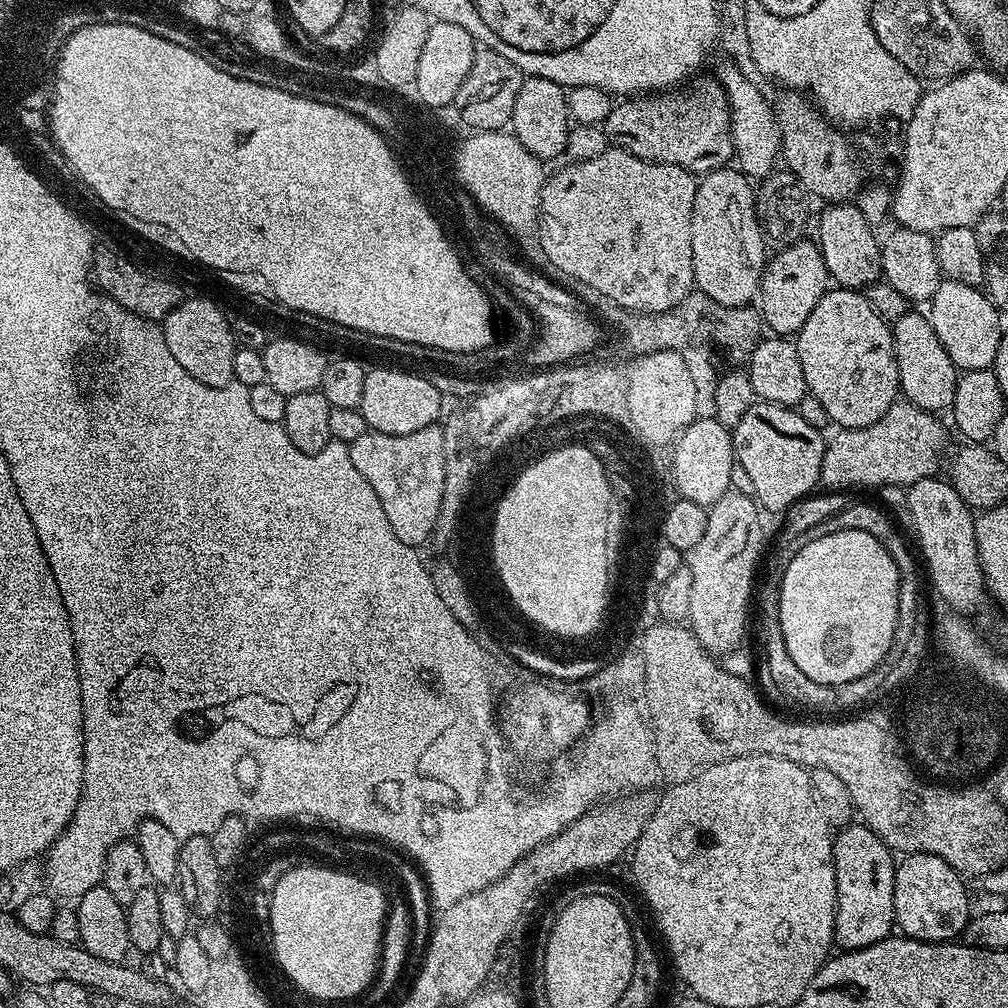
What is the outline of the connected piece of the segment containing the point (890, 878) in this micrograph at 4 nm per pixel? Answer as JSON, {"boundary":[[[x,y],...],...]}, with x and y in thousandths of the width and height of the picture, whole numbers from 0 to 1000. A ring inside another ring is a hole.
{"boundary":[[[853,815],[828,830],[827,844],[831,892],[828,936],[834,941],[848,942],[880,933],[886,928],[889,912],[890,858],[887,853],[885,857],[886,846],[864,821]]]}

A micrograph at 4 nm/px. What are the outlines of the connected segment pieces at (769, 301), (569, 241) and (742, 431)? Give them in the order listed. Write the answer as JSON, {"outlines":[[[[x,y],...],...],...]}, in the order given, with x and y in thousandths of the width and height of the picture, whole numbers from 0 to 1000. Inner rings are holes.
{"outlines":[[[[795,236],[781,244],[775,245],[770,255],[761,259],[758,276],[754,284],[753,293],[758,294],[756,313],[767,325],[767,330],[782,335],[793,330],[794,324],[804,315],[804,310],[812,304],[823,286],[823,275],[819,260],[813,250],[813,241],[806,242],[801,236]]],[[[610,145],[593,153],[593,157],[587,157],[576,163],[564,162],[563,166],[558,168],[553,175],[548,176],[547,174],[541,180],[540,188],[536,193],[536,210],[541,219],[545,218],[544,230],[548,233],[540,238],[540,250],[545,254],[546,262],[555,267],[563,267],[563,270],[569,270],[579,278],[586,279],[595,294],[604,294],[613,305],[624,306],[625,309],[631,310],[630,312],[663,310],[678,300],[682,294],[687,293],[690,281],[688,256],[687,255],[687,213],[690,199],[691,176],[679,167],[668,163],[650,163],[647,159],[638,159]]],[[[749,399],[736,411],[736,419],[732,419],[725,426],[726,446],[731,461],[738,463],[742,476],[746,479],[745,487],[752,497],[755,505],[777,509],[786,500],[797,496],[807,487],[809,480],[814,479],[813,467],[817,458],[818,434],[813,434],[813,429],[802,417],[797,417],[793,408],[785,404],[774,404],[770,401]]]]}

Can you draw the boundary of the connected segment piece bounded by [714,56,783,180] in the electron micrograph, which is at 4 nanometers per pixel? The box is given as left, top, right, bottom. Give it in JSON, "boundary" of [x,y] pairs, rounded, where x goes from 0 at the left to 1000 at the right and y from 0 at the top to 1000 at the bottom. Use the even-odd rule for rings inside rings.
{"boundary":[[[716,56],[710,62],[708,77],[718,86],[725,109],[726,144],[731,166],[738,174],[751,179],[765,174],[770,157],[776,151],[777,135],[774,121],[770,116],[767,102],[736,71],[731,62],[724,56]]]}

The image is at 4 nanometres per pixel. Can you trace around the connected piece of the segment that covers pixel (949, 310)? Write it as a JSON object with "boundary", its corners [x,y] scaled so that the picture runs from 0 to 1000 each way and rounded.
{"boundary":[[[934,277],[929,291],[925,293],[923,305],[925,307],[920,307],[919,310],[920,315],[949,366],[965,369],[971,365],[983,366],[987,362],[994,332],[994,313],[988,303],[971,285],[949,278]]]}

